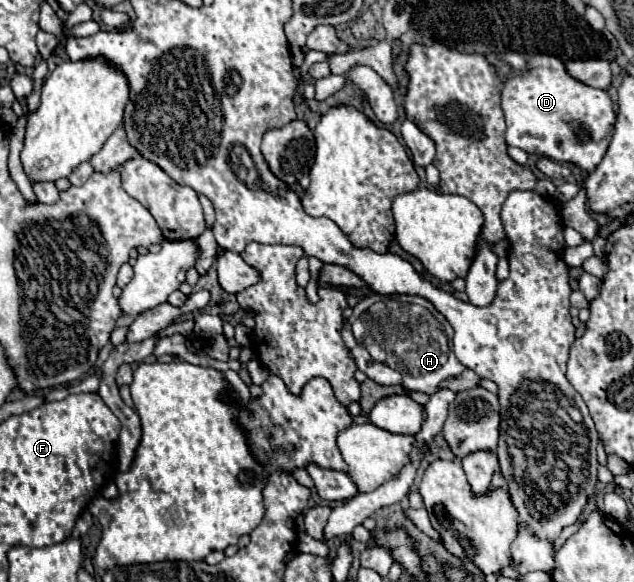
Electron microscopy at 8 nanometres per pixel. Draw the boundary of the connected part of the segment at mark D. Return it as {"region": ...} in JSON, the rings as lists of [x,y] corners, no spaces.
{"region":[[[554,55],[528,57],[526,69],[504,81],[500,105],[506,119],[504,137],[508,145],[518,147],[528,155],[570,163],[580,171],[583,181],[602,161],[614,133],[616,113],[610,95],[576,81]]]}

